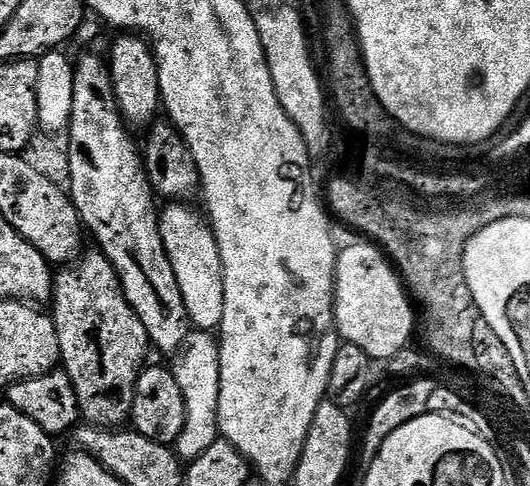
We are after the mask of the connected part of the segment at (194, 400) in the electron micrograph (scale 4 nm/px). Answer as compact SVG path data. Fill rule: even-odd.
M188 343L174 357L173 371L177 380L177 386L181 388L181 394L185 404L185 426L181 430L179 439L175 441L173 448L180 461L190 462L196 460L209 446L213 446L219 435L219 346L218 343L194 344Z

